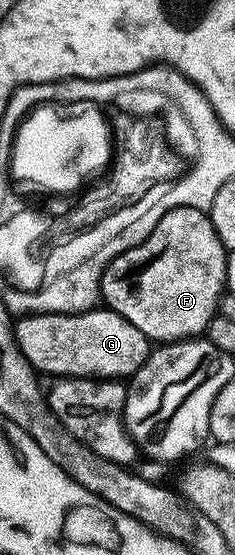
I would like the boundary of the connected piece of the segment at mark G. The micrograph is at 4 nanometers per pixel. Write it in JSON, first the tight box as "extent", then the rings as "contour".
{"extent":[16,307,151,379],"contour":[[[93,307],[83,313],[37,313],[25,315],[16,322],[17,342],[23,355],[38,374],[53,373],[58,377],[87,377],[90,379],[129,379],[145,366],[151,352],[149,338],[114,309]]]}

